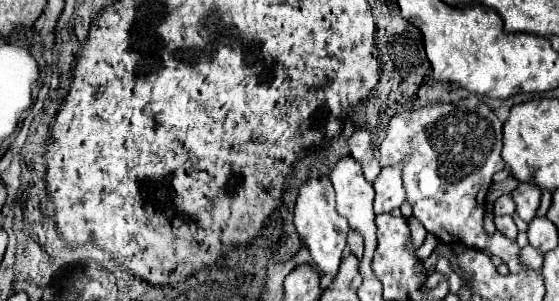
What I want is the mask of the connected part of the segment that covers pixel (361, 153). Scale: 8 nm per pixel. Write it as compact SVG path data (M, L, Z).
M356 129L352 133L352 137L348 139L348 147L354 159L358 159L362 163L362 171L364 177L372 183L376 179L376 175L380 173L380 165L376 159L376 151L372 145L372 135L366 129Z

